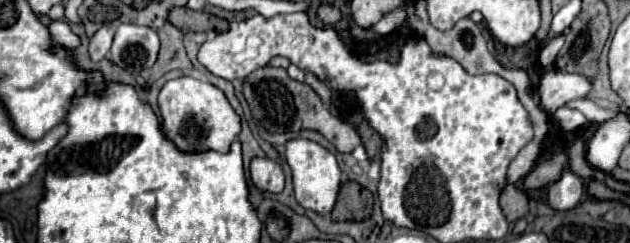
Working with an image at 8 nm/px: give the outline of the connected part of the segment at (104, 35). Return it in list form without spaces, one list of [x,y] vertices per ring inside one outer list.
[[[104,25],[96,31],[96,35],[92,37],[90,47],[88,47],[92,61],[100,61],[106,57],[106,53],[110,51],[110,45],[112,45],[112,37],[114,37],[114,29],[108,25]]]

